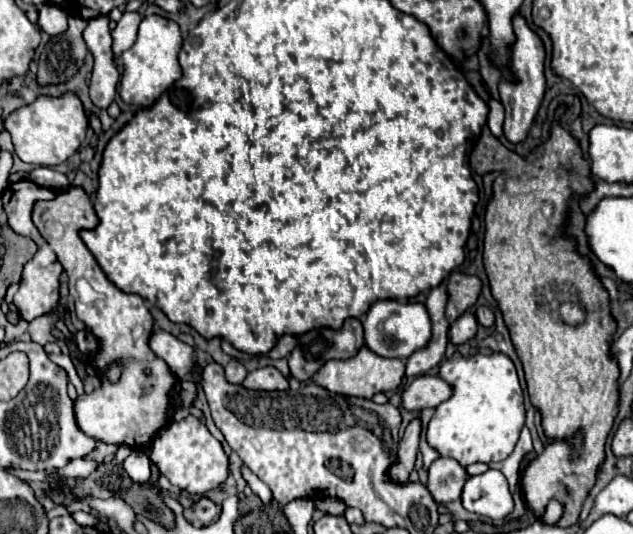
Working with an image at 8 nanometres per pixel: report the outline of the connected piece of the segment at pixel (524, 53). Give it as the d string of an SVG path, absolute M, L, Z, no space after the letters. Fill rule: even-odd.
M522 16L514 18L514 34L516 34L516 44L514 44L514 56L510 58L510 64L514 64L514 72L518 72L518 84L506 84L506 80L500 82L500 100L506 108L506 120L504 120L504 136L508 142L518 144L526 138L538 108L542 104L544 92L546 92L546 80L544 80L544 60L546 60L546 50L540 42L540 38L528 28L526 20Z

